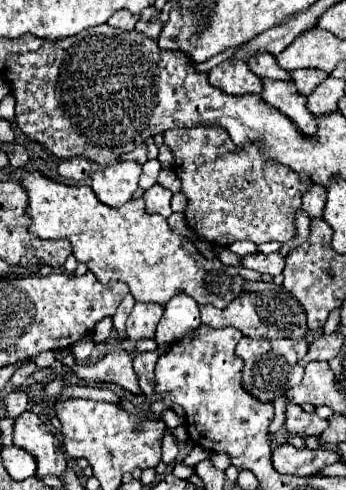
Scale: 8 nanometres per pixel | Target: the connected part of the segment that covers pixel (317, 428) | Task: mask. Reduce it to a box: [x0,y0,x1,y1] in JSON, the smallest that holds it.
[284,404,328,438]

